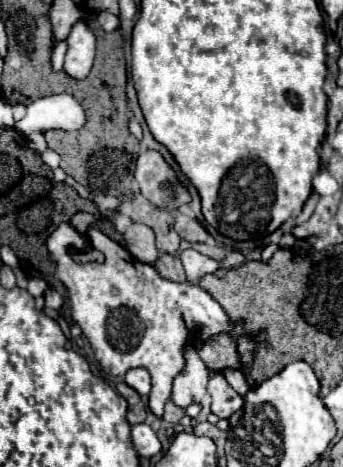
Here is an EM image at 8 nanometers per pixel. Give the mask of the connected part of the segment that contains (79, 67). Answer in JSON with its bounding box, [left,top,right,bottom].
[64,21,96,77]

